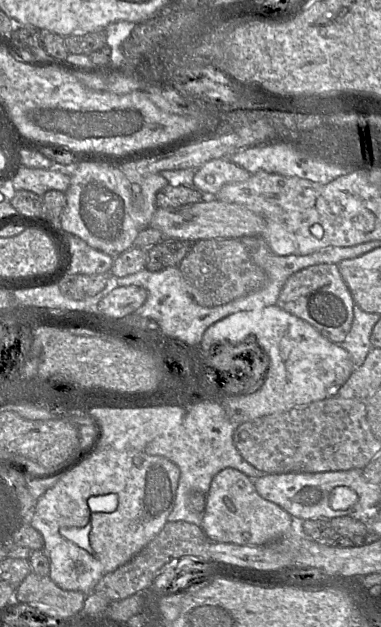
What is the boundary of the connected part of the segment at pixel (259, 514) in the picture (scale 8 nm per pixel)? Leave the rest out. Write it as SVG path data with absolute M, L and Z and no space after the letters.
M225 468L217 473L206 496L202 529L210 541L238 545L258 546L275 542L295 530L296 520L277 504L262 498L256 491L254 480L239 470Z

